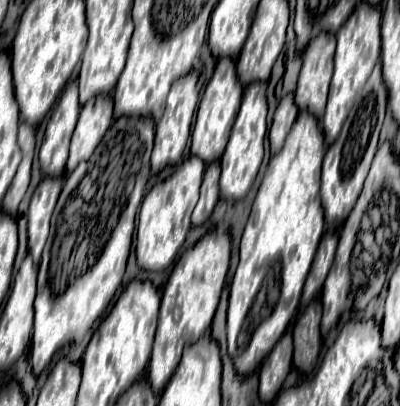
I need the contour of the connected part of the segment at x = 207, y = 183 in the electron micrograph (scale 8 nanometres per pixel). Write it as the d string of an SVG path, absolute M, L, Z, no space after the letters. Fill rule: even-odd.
M211 163L205 169L201 197L199 197L199 203L193 211L193 227L201 227L211 217L211 213L219 201L219 175L221 175L219 163Z

